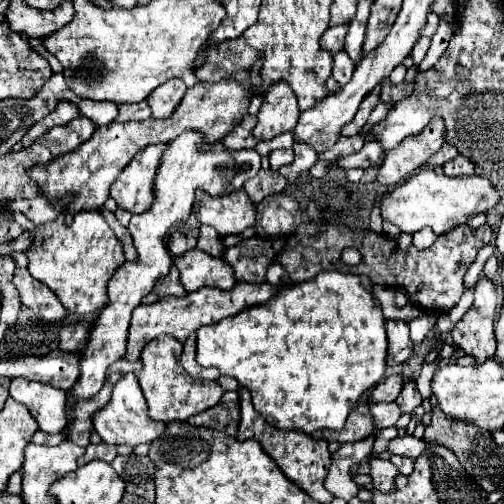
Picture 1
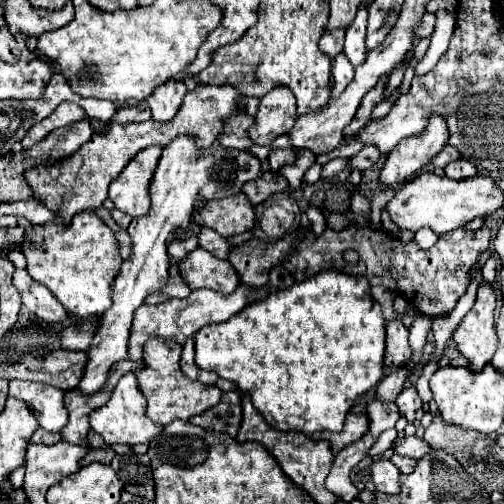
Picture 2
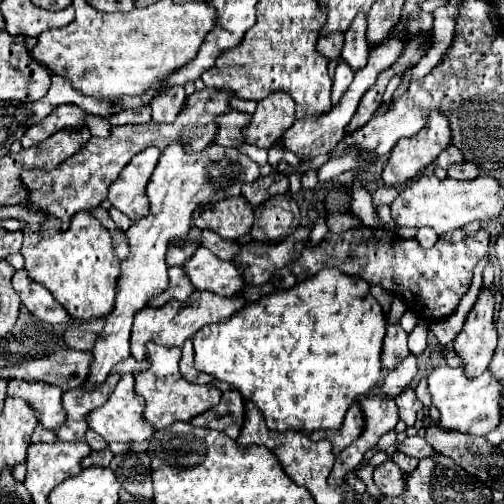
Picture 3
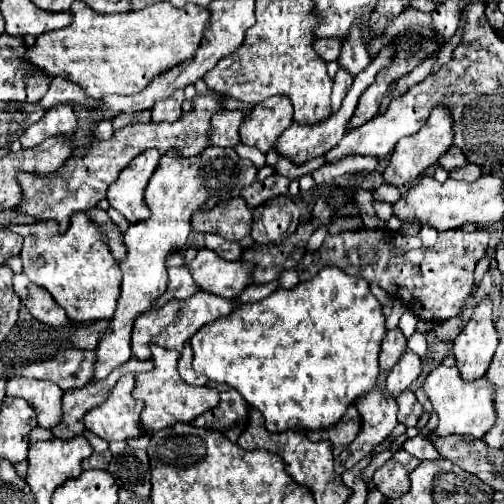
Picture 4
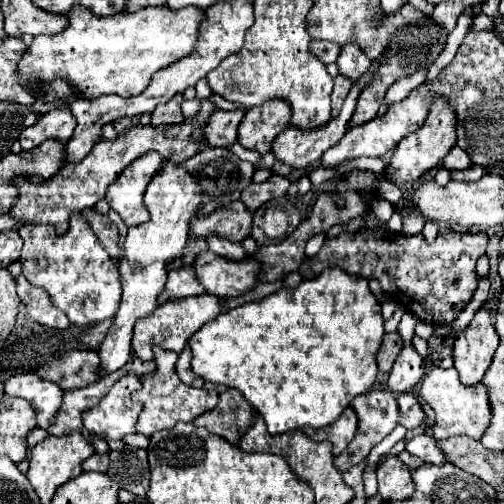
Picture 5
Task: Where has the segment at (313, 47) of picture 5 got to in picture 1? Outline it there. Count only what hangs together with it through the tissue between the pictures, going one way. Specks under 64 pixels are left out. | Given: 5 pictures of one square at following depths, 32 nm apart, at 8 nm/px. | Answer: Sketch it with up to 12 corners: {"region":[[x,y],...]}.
{"region":[[348,26],[328,28],[320,46],[330,54],[344,48]]}

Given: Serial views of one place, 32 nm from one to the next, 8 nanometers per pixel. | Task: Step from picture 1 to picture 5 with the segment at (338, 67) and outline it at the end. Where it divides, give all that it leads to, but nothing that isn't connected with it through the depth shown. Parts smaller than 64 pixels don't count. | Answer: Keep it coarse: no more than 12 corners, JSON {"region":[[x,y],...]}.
{"region":[[336,76],[332,90],[332,118],[340,114],[350,80]]}

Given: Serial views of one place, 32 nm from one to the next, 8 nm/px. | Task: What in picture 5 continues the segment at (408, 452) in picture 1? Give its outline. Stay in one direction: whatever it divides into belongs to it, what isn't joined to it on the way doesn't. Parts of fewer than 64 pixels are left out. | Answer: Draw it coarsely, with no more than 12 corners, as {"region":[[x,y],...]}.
{"region":[[432,434],[406,444],[412,456],[430,464],[446,464],[444,452]]}

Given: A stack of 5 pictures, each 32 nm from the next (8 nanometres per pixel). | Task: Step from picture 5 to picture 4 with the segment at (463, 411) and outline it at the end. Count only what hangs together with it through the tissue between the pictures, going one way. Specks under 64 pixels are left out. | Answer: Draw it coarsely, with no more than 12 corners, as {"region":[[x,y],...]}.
{"region":[[436,366],[424,394],[436,436],[482,438],[494,424],[494,386]]}

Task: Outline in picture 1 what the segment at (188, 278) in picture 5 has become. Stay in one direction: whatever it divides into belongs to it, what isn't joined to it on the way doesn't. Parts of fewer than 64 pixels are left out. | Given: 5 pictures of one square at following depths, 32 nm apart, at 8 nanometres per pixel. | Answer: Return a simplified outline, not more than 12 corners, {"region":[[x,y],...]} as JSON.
{"region":[[176,266],[154,292],[144,298],[154,304],[164,296],[186,296],[180,284]]}

